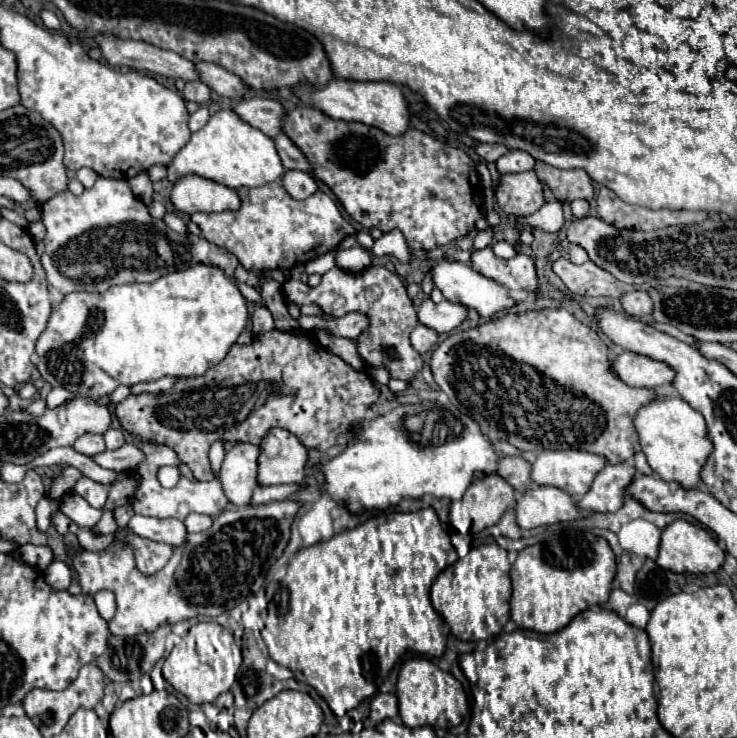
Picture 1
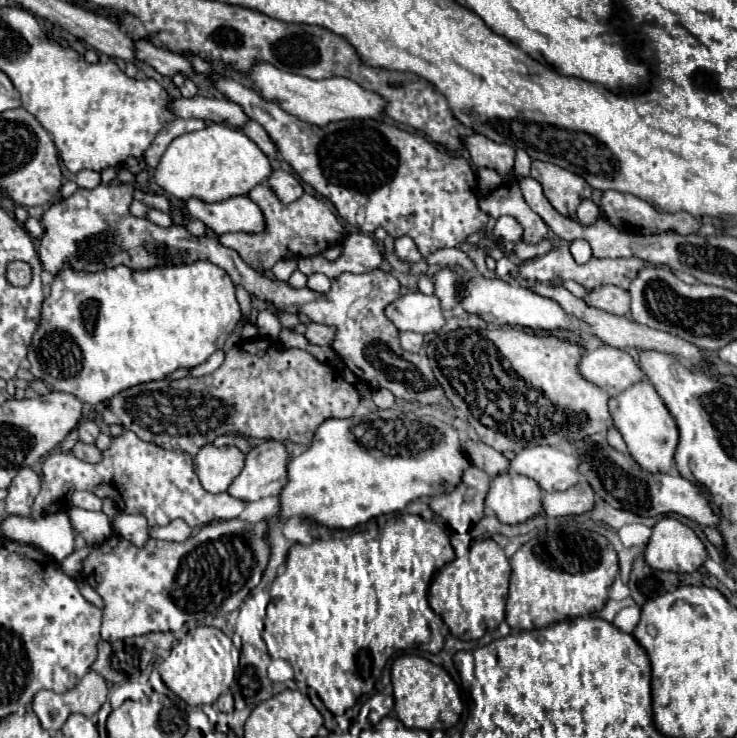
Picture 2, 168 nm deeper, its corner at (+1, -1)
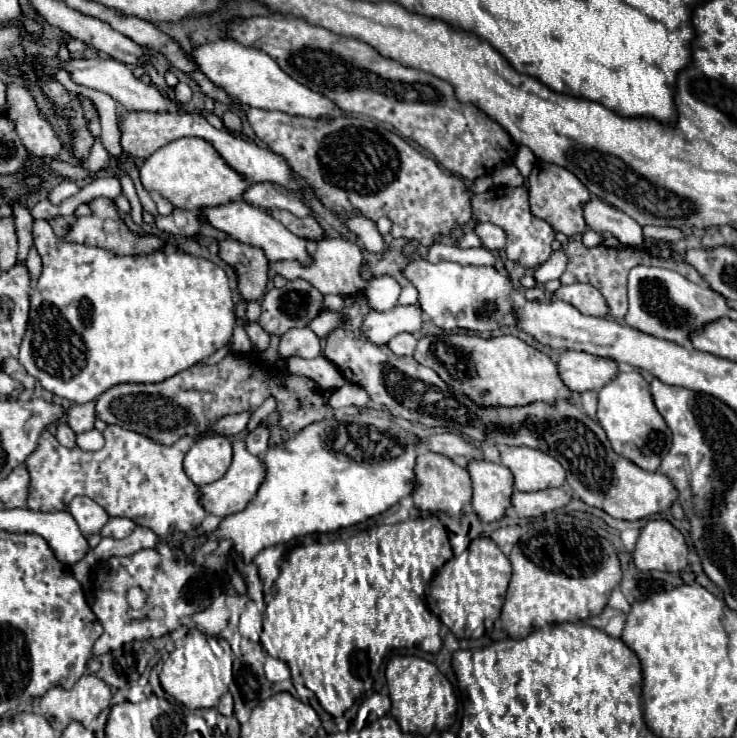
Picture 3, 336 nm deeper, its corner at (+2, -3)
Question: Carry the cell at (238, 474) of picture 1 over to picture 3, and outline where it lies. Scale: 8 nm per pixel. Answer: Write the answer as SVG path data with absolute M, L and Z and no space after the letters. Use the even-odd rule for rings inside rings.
M209 436L191 446L185 454L183 470L197 486L203 486L205 482L215 482L221 478L221 474L229 468L231 458L231 440L225 436Z

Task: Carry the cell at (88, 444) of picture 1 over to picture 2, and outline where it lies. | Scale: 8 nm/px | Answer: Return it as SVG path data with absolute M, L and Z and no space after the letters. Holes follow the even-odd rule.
M82 422L82 424L78 424L78 440L82 444L94 444L98 434L100 434L100 430L98 430L96 422Z

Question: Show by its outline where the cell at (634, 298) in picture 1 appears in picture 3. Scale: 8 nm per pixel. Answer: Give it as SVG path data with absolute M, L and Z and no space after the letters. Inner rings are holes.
M569 284L555 290L555 298L575 306L581 314L589 316L607 316L605 314L605 298L601 292L589 284Z

